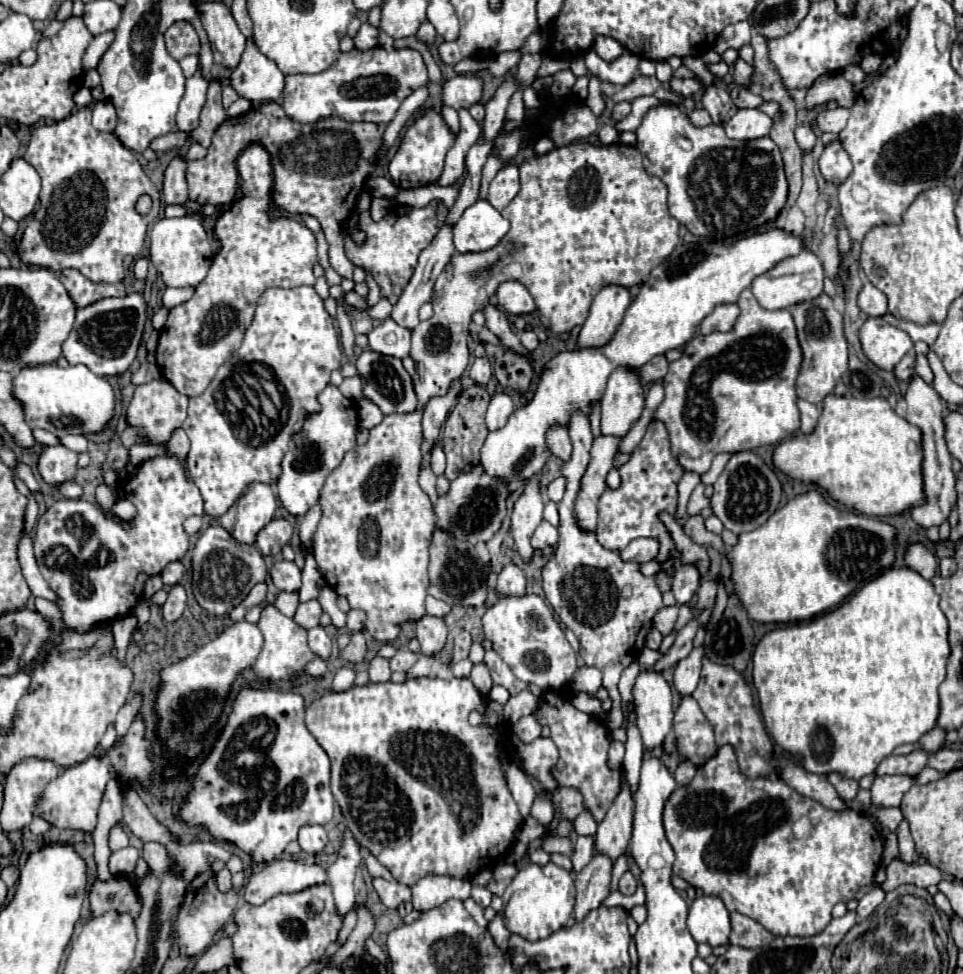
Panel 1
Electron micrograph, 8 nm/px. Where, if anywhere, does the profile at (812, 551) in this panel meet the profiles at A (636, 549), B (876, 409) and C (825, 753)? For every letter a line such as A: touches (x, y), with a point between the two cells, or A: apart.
A: apart
B: touches (854, 510)
C: touches (837, 605)

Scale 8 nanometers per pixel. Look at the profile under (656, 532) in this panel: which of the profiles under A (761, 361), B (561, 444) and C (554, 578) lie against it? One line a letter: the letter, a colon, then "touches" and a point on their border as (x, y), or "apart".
A: touches (670, 443)
B: apart
C: touches (602, 544)

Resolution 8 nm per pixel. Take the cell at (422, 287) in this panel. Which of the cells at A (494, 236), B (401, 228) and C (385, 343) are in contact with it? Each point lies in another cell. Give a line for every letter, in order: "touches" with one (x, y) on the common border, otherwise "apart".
A: touches (452, 240)
B: touches (416, 264)
C: touches (400, 324)

